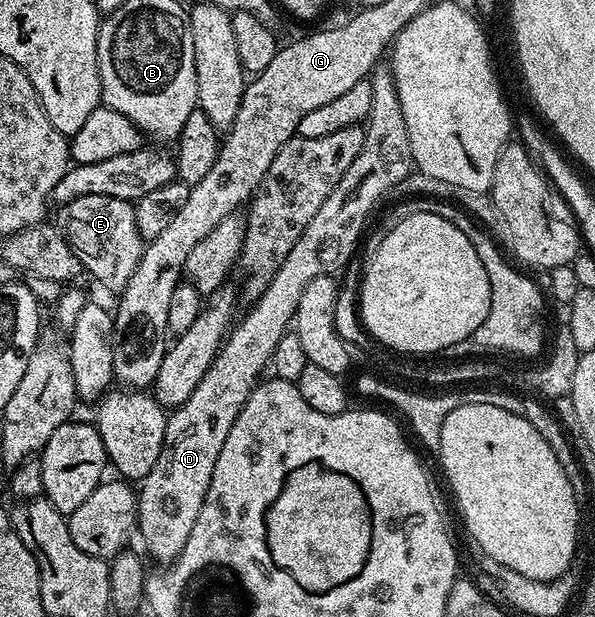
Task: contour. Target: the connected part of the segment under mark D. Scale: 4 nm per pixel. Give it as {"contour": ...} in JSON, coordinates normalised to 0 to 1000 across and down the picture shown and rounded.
{"contour":[[[645,107],[634,109],[622,135],[625,164],[610,203],[612,222],[602,256],[588,263],[588,276],[575,282],[568,301],[555,308],[555,321],[548,321],[534,347],[521,353],[521,366],[508,373],[501,392],[494,392],[487,412],[481,412],[457,446],[457,455],[429,481],[425,493],[430,494],[405,519],[402,514],[400,524],[385,536],[363,572],[363,585],[353,600],[346,600],[326,639],[287,663],[272,736],[266,736],[259,762],[234,780],[229,814],[232,869],[242,874],[250,898],[262,908],[294,911],[306,898],[306,885],[313,885],[326,846],[333,846],[333,827],[339,827],[339,814],[346,814],[360,749],[366,749],[366,736],[373,736],[380,703],[387,703],[387,690],[393,690],[407,658],[445,608],[461,561],[467,561],[467,548],[474,548],[496,520],[508,470],[514,470],[528,451],[563,449],[565,441],[590,425],[605,395],[612,361],[630,340],[632,329],[696,279],[689,217],[682,217],[682,191],[676,191],[676,172],[657,115]]]}

